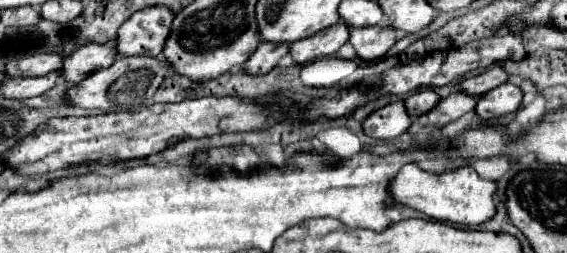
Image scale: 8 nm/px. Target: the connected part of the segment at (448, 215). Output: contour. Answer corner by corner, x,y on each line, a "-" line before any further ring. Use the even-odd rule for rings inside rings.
406,163
398,175
388,183
388,195
402,205
408,205
416,211
422,211
430,219
458,223
458,225
478,225
488,221
496,213
494,203
496,183
488,179
480,179
478,173
464,165
454,171
430,173
418,167
418,163

